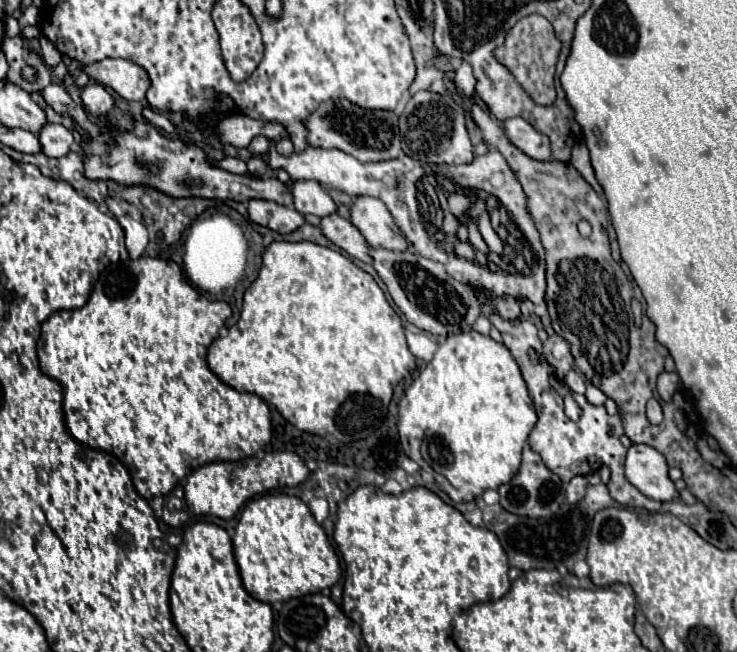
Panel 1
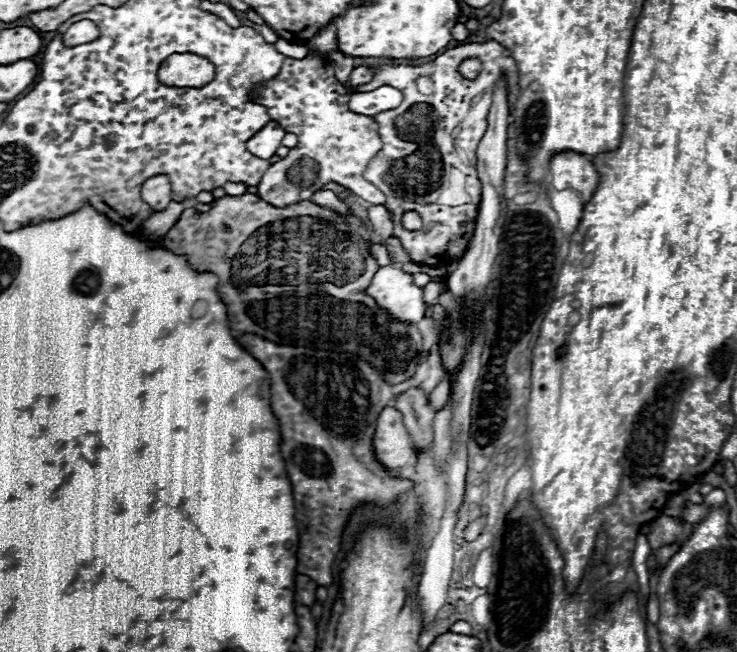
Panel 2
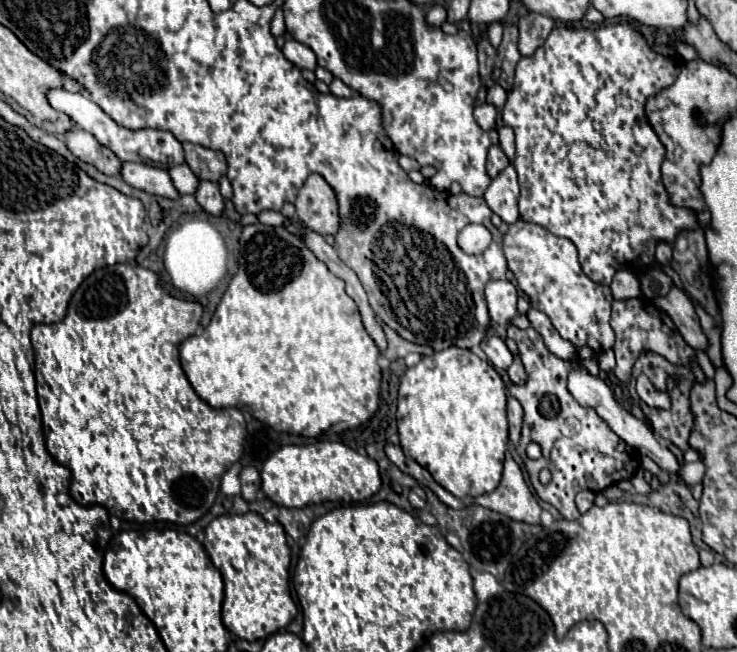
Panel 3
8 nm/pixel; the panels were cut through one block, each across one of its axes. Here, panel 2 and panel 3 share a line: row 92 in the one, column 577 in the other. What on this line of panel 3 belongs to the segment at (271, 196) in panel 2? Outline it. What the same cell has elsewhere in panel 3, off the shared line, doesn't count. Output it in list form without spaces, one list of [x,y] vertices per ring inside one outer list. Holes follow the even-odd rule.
[[[518,220],[504,236],[504,254],[508,268],[518,280],[518,288],[530,298],[530,306],[544,312],[558,334],[572,342],[576,350],[590,346],[594,352],[610,350],[614,344],[614,330],[610,328],[612,292],[608,286],[594,284],[578,264],[578,252],[568,238],[558,238],[538,224]]]

